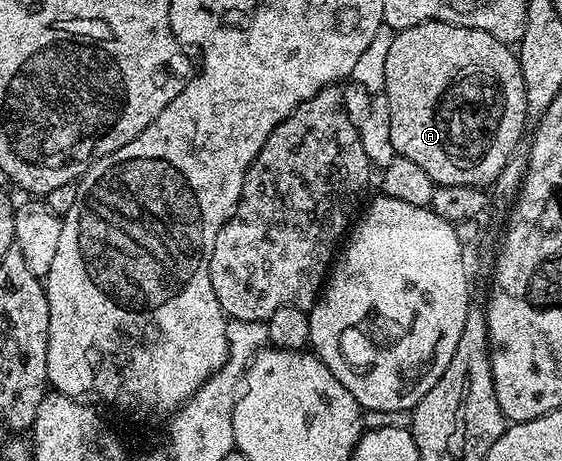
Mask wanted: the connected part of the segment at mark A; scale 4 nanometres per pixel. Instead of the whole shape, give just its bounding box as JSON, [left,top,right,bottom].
[383,21,529,187]

